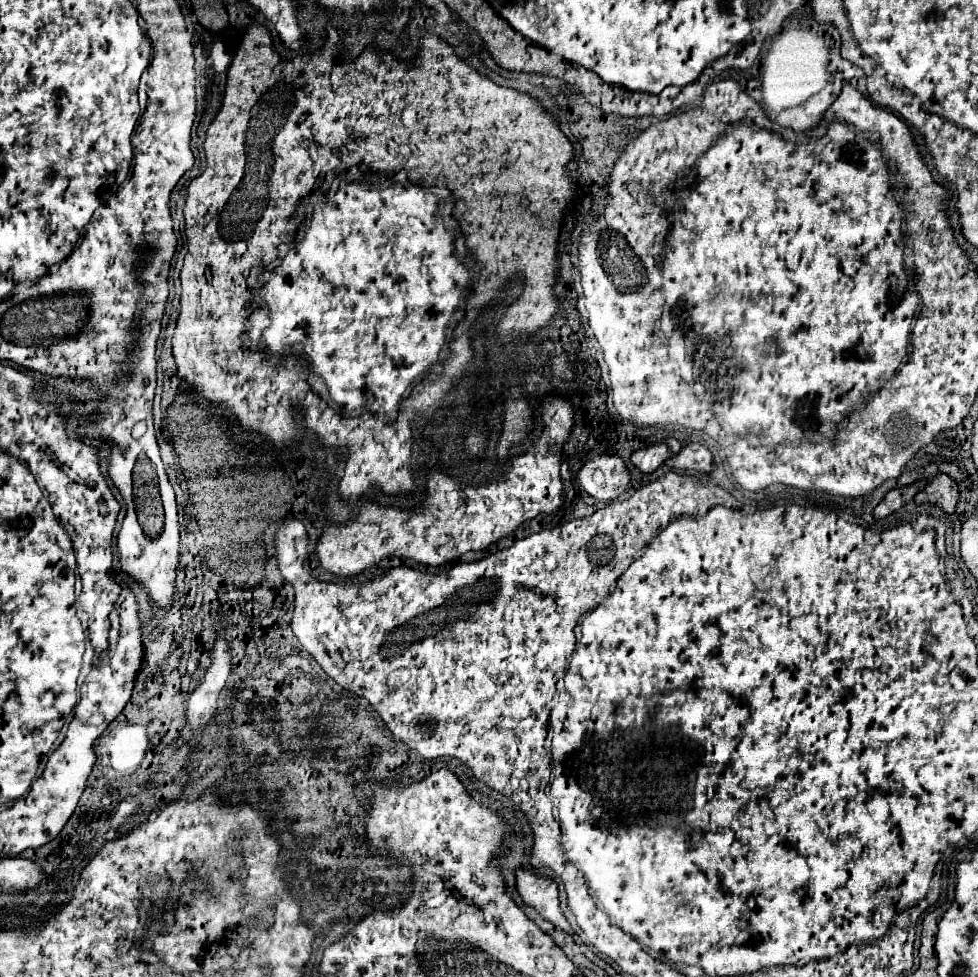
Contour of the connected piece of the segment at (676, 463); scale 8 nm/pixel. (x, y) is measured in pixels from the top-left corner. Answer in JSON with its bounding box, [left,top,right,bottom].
[666,443,712,471]

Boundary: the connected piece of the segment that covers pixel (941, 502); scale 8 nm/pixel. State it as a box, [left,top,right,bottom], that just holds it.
[914,473,960,513]

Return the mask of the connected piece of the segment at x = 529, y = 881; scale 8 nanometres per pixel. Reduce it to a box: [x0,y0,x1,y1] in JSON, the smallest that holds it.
[516,871,572,935]

